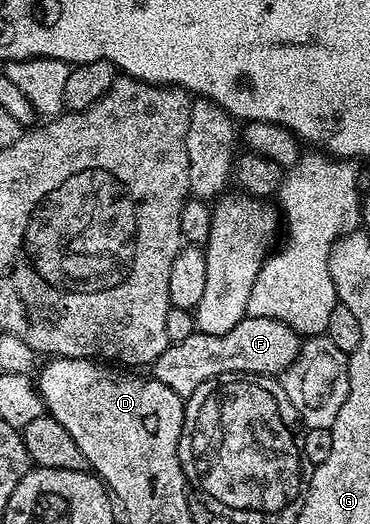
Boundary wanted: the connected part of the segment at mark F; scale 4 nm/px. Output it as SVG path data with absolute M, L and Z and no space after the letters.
M253 315L246 317L230 333L221 335L201 335L195 333L181 343L172 343L151 364L151 378L170 385L174 393L187 397L206 381L222 373L250 373L251 375L279 376L298 357L301 336L277 319L266 319Z

